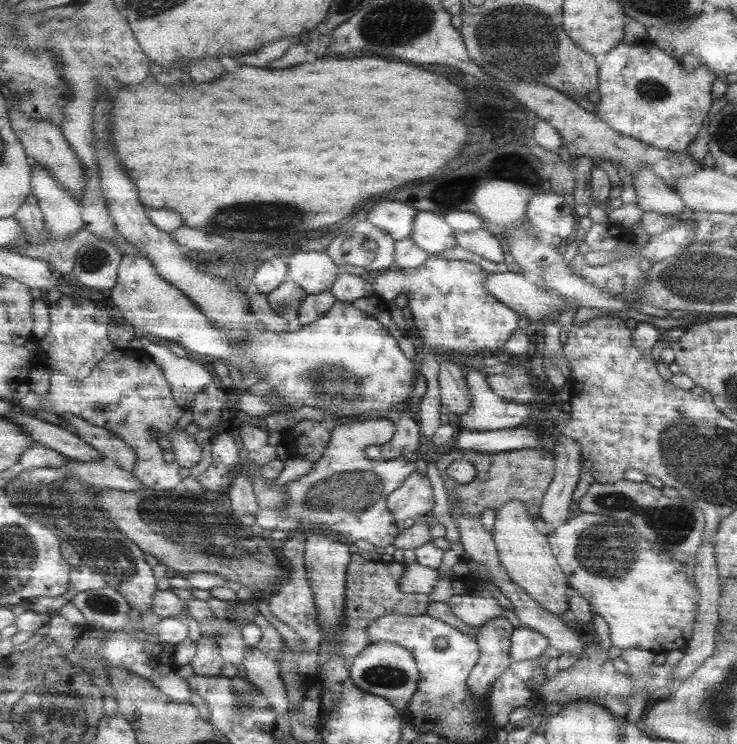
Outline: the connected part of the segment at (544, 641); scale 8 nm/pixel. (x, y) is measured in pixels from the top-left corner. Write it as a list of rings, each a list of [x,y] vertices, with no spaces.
[[[524,627],[515,628],[509,650],[511,663],[541,657],[548,645],[549,640],[539,632]]]

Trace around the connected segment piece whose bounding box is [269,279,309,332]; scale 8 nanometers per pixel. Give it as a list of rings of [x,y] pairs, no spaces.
[[[288,279],[280,288],[269,294],[269,301],[274,310],[288,321],[288,331],[299,332],[304,328],[300,322],[301,308],[309,292],[296,281]]]

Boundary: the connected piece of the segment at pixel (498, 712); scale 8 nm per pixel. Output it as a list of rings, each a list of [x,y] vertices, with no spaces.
[[[507,670],[498,677],[488,697],[489,715],[494,726],[503,728],[508,723],[508,715],[518,708],[531,704],[532,693],[525,682]]]

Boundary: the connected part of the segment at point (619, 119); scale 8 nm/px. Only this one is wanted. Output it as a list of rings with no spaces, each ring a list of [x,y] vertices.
[[[620,42],[606,55],[595,56],[598,68],[600,103],[596,116],[612,130],[647,145],[676,153],[688,153],[702,122],[712,108],[712,92],[716,74],[698,66],[692,72],[678,64],[674,57],[656,46],[644,48]]]

